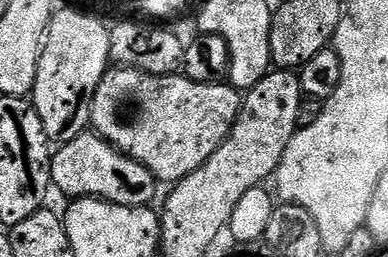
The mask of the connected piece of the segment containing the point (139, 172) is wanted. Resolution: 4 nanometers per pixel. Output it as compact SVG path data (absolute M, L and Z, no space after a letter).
M94 132L64 142L54 151L51 180L54 189L68 194L68 199L102 198L103 201L118 206L146 207L161 189L160 183L153 176L153 172L149 172L149 168L145 168L129 155L122 154Z

